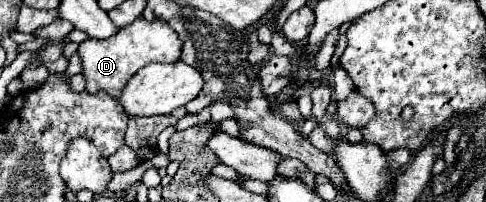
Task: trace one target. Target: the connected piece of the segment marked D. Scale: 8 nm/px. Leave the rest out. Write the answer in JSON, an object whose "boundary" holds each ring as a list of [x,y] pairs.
{"boundary":[[[143,16],[135,18],[129,26],[119,28],[113,38],[87,38],[79,44],[77,50],[83,66],[83,78],[85,78],[85,90],[89,94],[95,94],[97,90],[105,90],[109,96],[119,98],[123,86],[127,80],[143,66],[151,62],[177,62],[181,54],[181,40],[177,38],[175,30],[165,20],[153,20],[147,22]]]}

